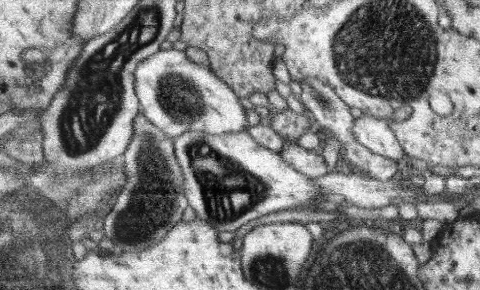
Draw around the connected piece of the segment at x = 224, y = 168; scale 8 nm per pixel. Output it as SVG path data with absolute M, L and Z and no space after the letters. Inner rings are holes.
M190 130L178 136L175 140L175 152L184 170L186 191L191 207L196 211L196 216L202 221L207 221L218 231L238 231L248 221L260 219L264 215L286 211L292 207L306 207L310 201L322 197L322 188L316 184L317 179L312 179L306 174L296 171L281 153L268 149L256 141L249 130L223 134L209 134L202 130Z

